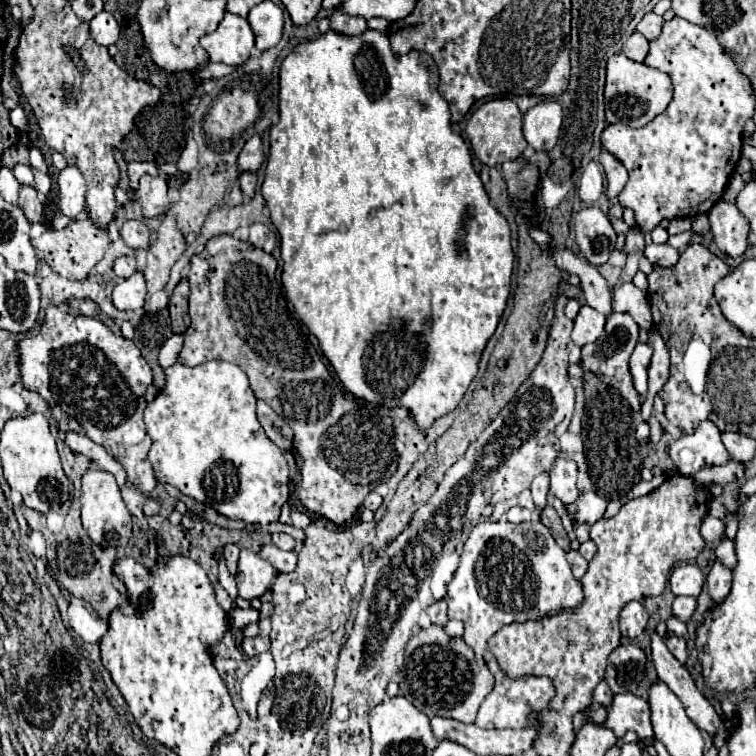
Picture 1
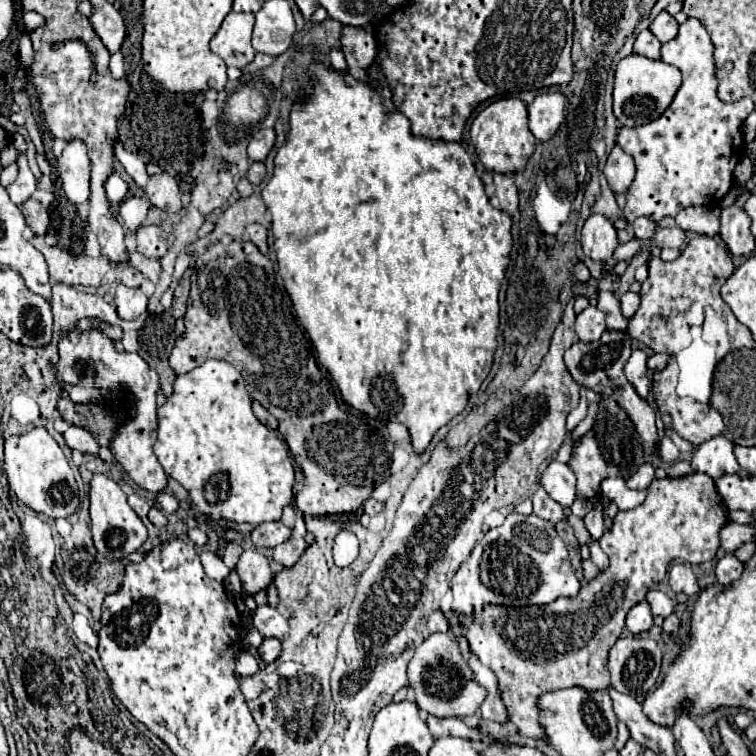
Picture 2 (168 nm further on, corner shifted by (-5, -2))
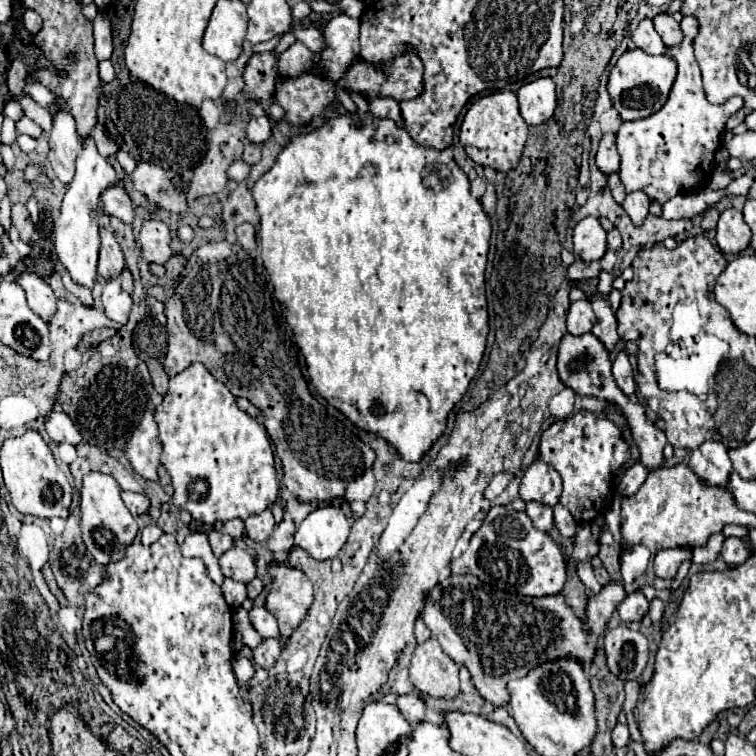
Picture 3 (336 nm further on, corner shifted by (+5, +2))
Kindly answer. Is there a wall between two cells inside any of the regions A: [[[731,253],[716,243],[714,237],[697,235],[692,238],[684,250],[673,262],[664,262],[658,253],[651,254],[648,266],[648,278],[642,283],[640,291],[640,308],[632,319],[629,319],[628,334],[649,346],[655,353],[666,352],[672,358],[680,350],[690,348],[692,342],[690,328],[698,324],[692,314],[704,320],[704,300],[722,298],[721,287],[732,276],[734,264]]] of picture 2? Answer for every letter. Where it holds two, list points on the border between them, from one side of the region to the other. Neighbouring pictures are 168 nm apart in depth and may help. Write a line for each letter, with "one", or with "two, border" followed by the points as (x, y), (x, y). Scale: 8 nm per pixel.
A: one

